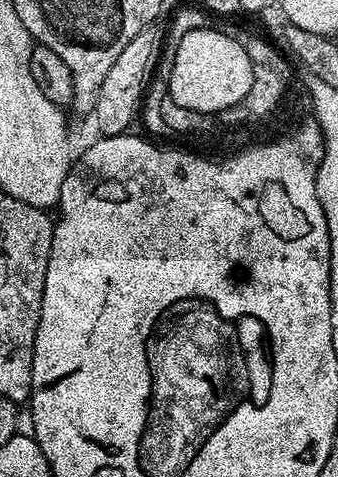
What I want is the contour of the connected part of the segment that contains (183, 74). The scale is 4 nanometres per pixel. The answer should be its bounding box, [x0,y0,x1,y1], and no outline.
[169,25,254,116]

